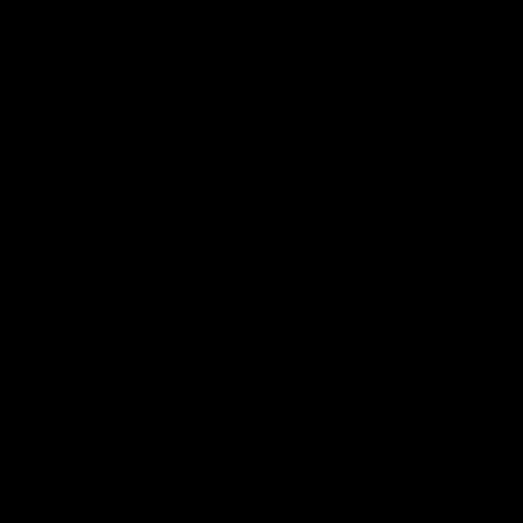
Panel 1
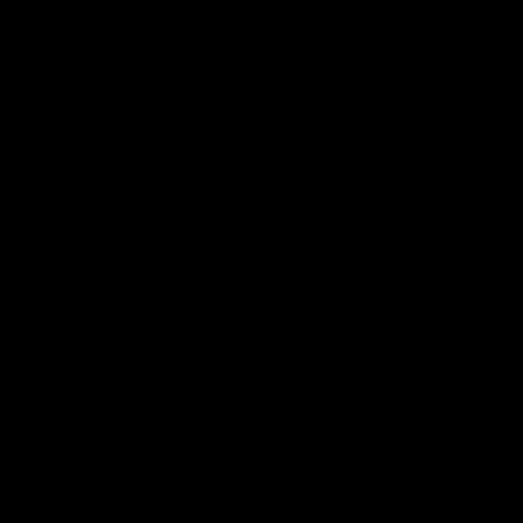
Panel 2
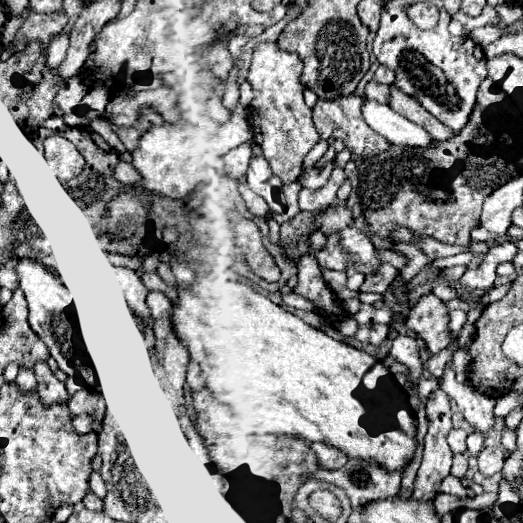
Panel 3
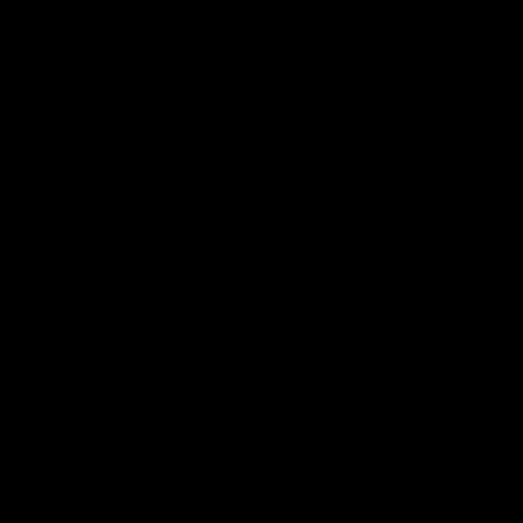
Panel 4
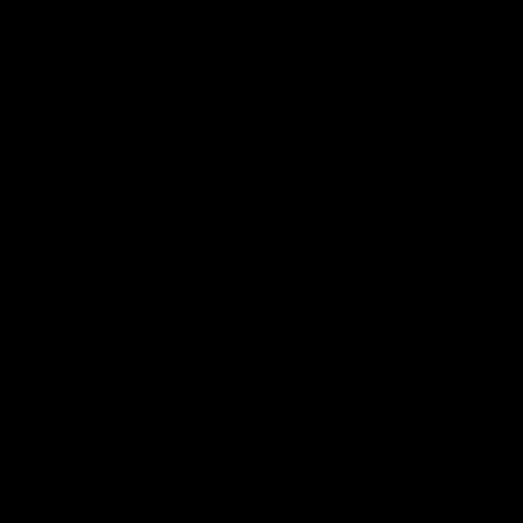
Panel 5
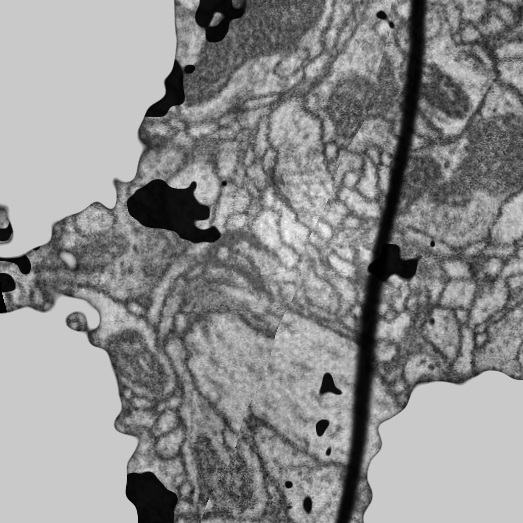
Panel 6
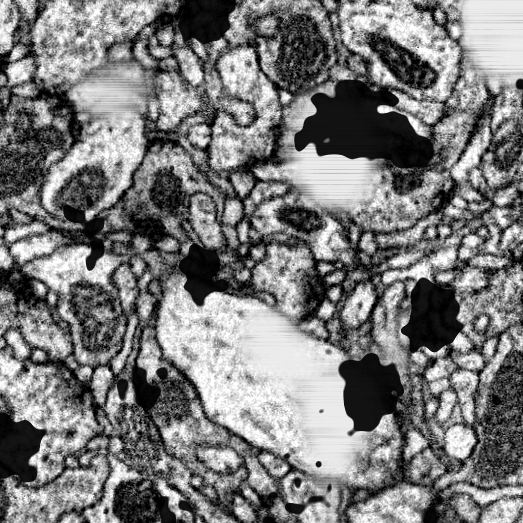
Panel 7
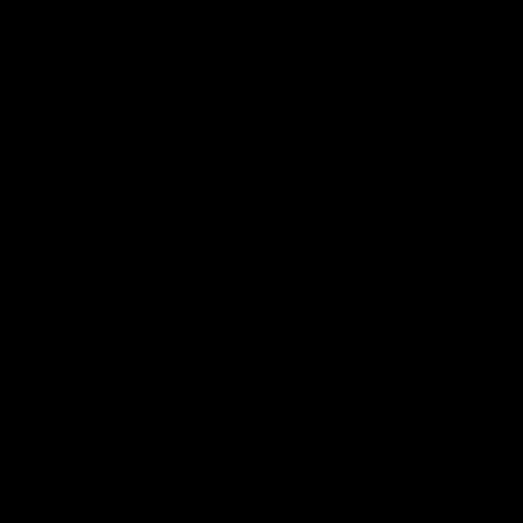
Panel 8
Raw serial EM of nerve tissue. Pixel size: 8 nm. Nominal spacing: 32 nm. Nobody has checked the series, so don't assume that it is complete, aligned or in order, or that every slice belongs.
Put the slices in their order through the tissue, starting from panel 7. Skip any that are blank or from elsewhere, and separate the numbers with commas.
7, 3, 6

